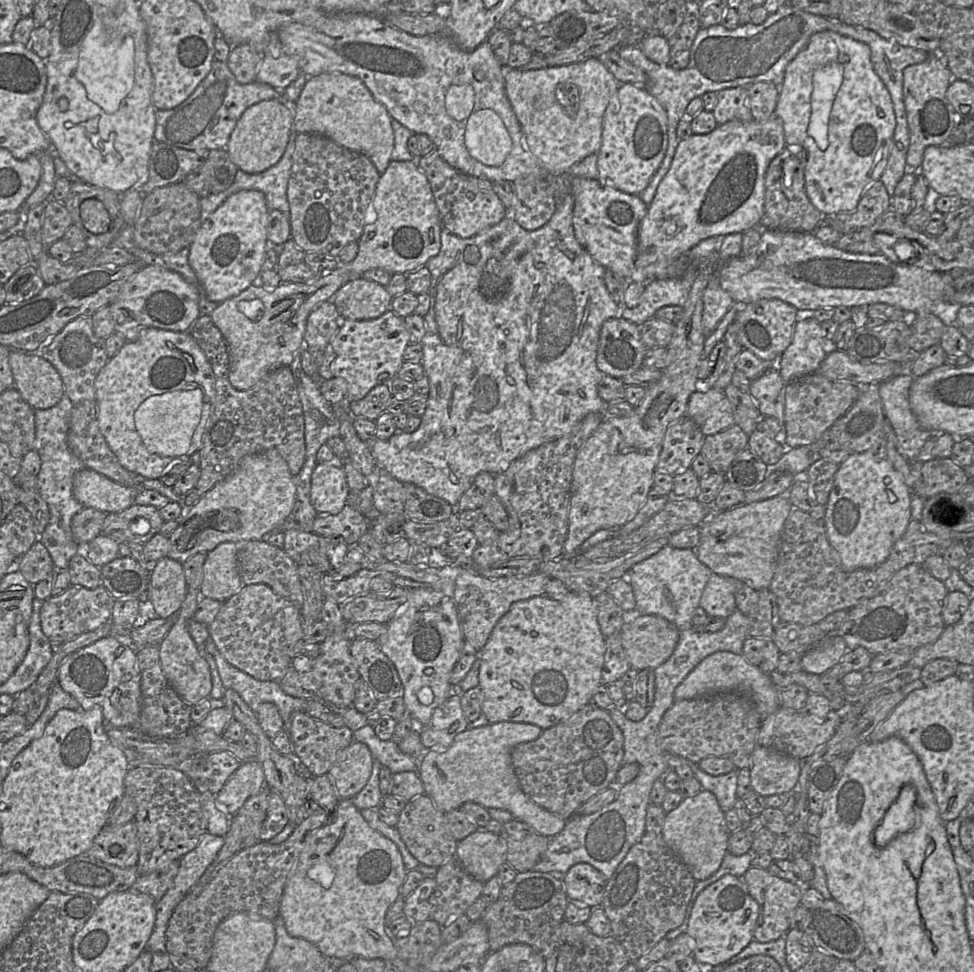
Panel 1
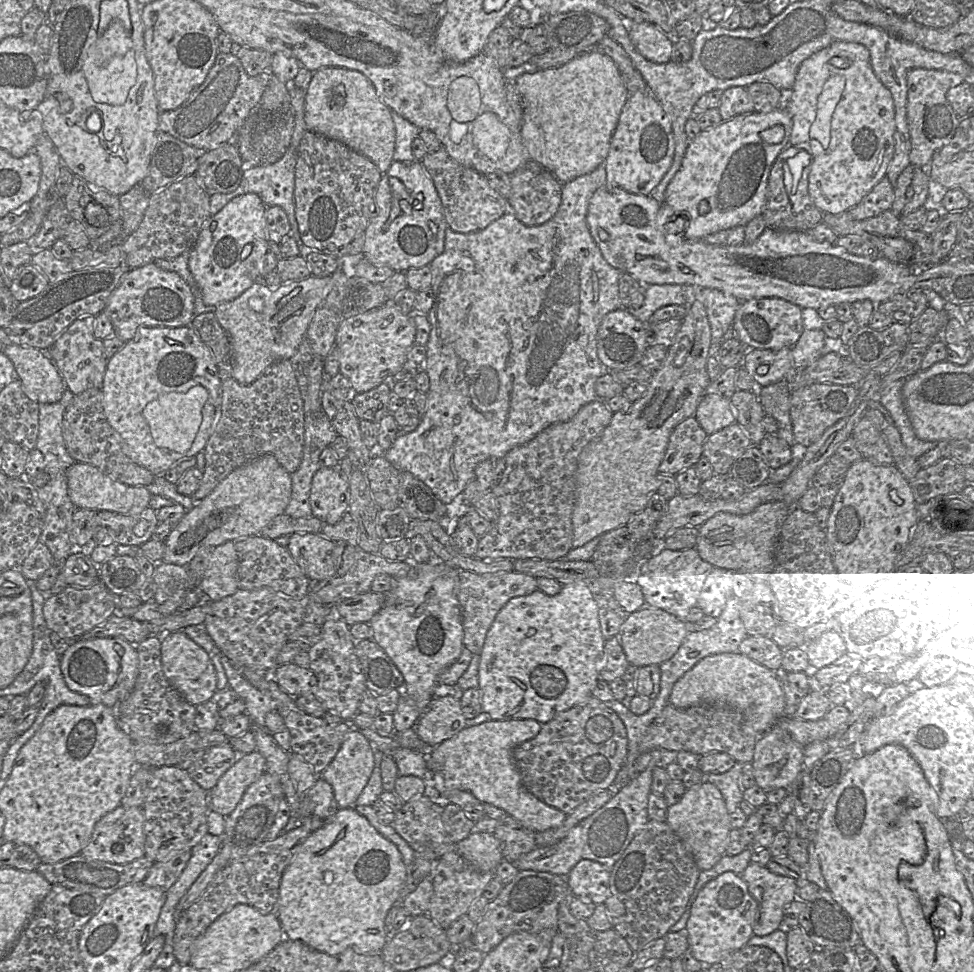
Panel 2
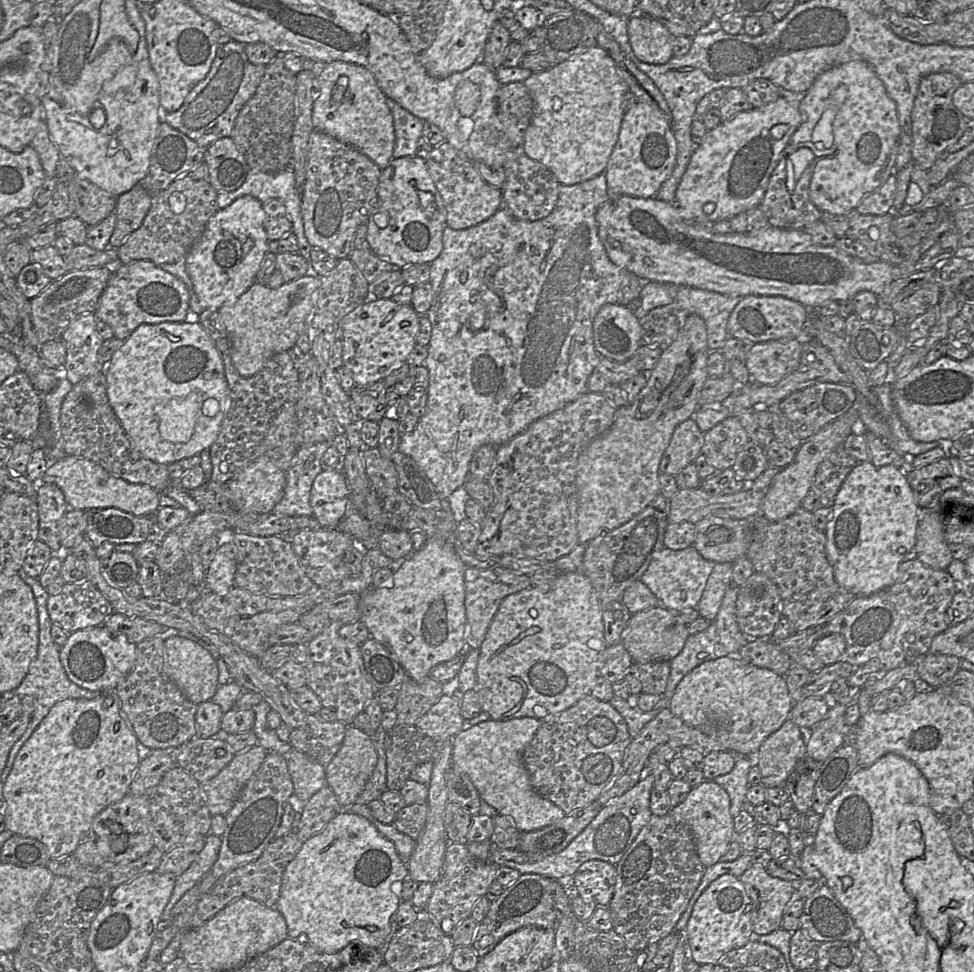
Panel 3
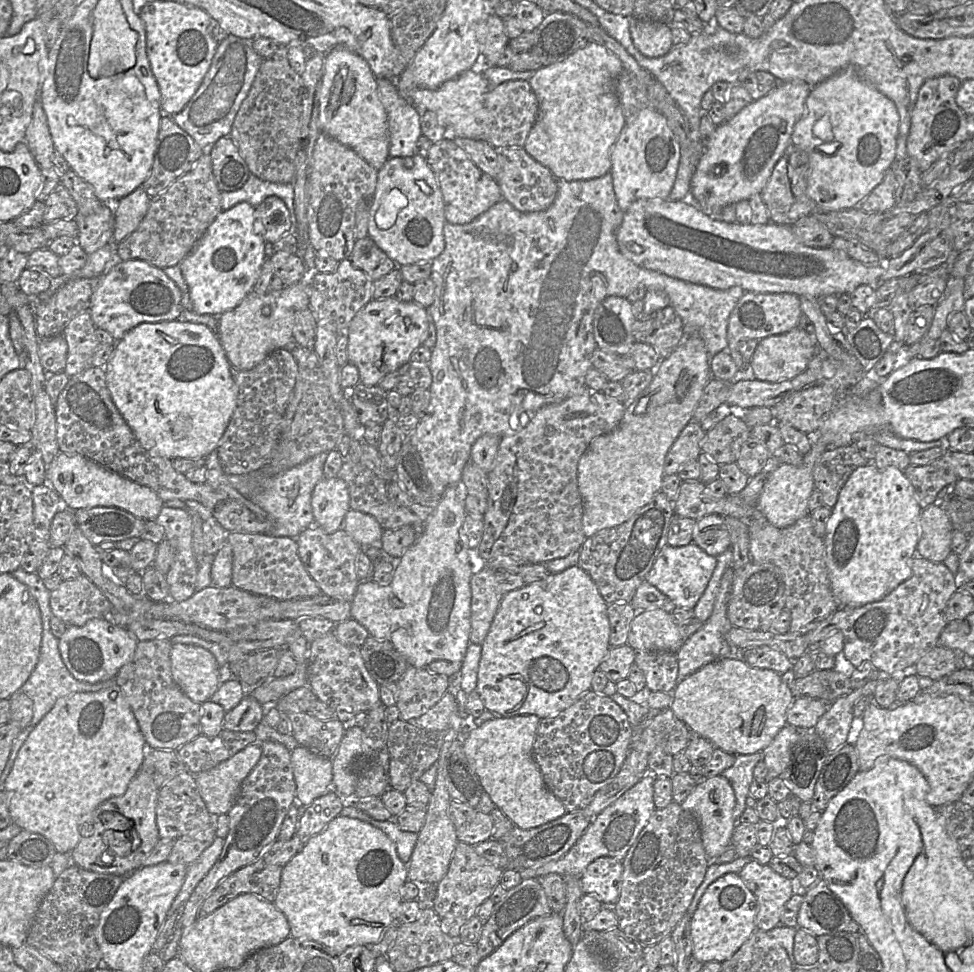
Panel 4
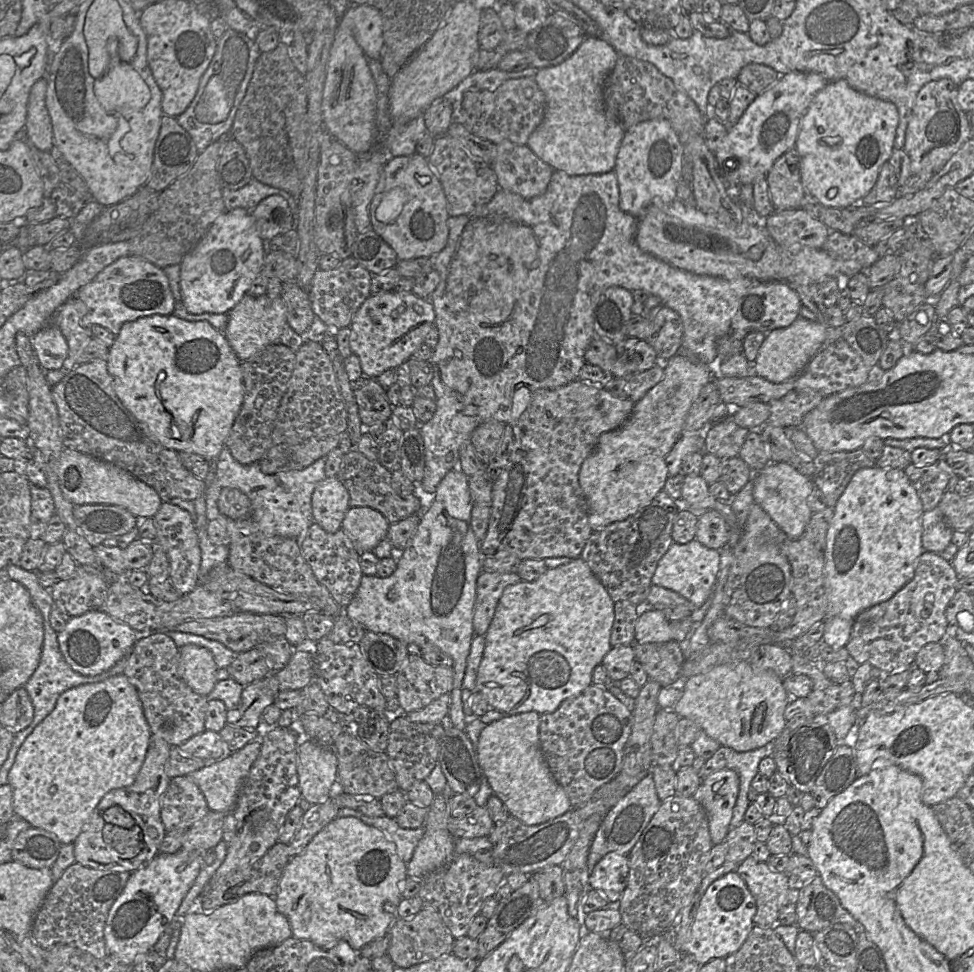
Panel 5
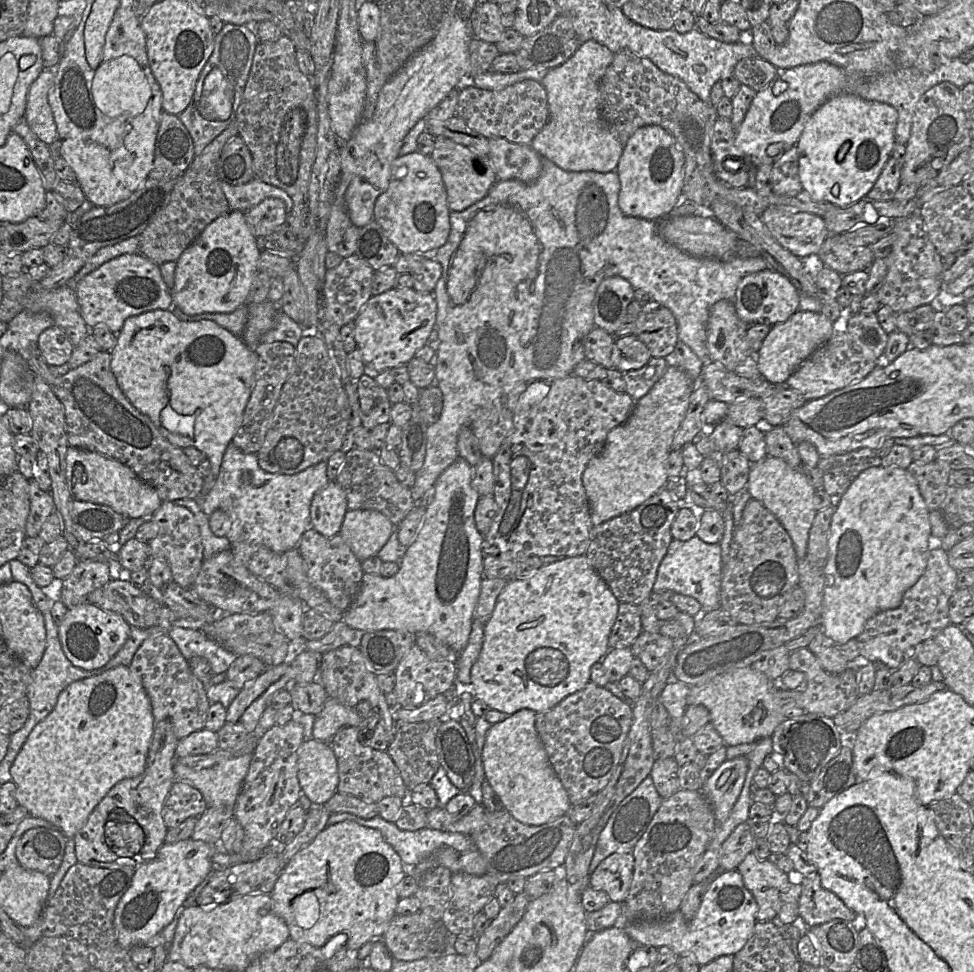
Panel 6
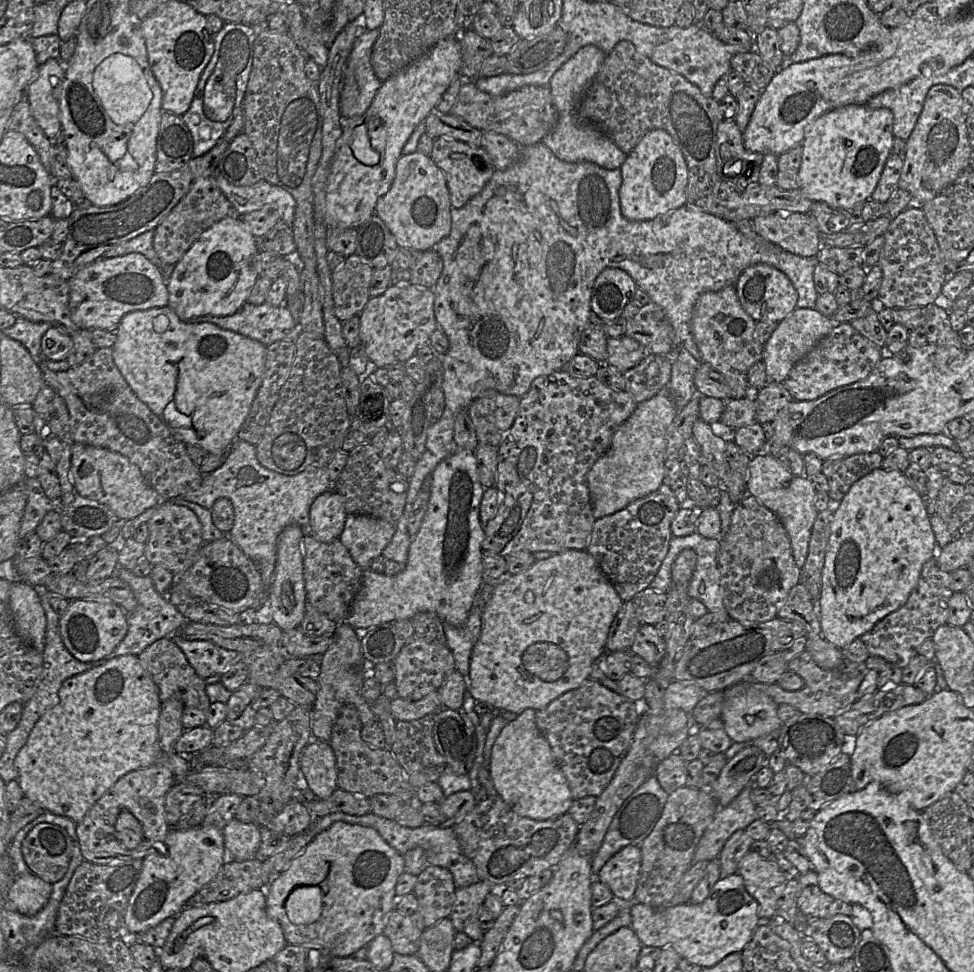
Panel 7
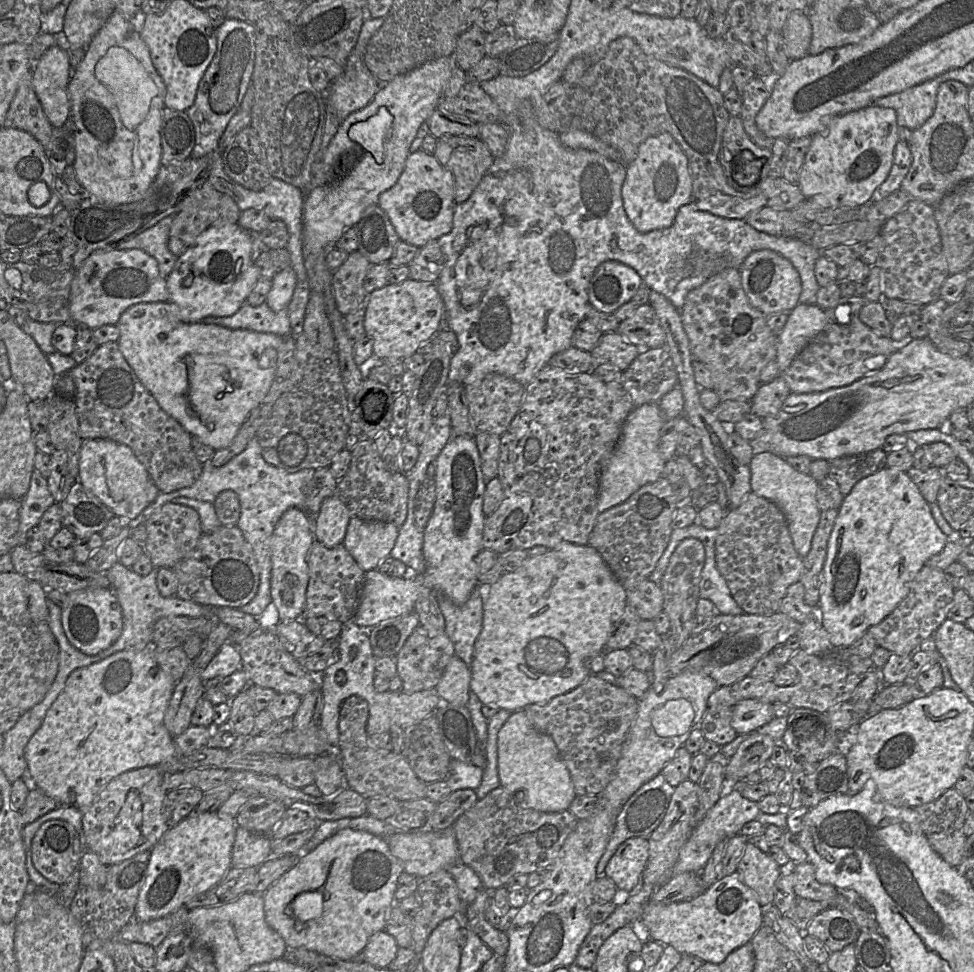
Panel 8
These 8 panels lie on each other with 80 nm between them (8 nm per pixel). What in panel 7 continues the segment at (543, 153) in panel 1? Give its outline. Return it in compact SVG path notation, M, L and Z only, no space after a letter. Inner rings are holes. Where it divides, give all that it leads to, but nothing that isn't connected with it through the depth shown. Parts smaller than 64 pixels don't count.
M586 45L580 48L554 73L548 87L551 91L554 105L558 110L559 119L556 127L541 142L557 158L563 161L571 163L591 162L602 168L614 170L621 167L625 161L626 154L608 135L583 120L580 115L583 97L599 72L606 55L595 45Z

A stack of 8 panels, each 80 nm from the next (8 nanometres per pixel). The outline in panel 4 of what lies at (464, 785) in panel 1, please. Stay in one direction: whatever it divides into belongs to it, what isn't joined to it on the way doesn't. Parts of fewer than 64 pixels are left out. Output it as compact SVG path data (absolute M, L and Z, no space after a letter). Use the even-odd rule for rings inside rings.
M534 714L492 719L473 729L463 739L464 752L492 802L514 826L531 829L566 814L563 803L547 788L533 756L540 718Z

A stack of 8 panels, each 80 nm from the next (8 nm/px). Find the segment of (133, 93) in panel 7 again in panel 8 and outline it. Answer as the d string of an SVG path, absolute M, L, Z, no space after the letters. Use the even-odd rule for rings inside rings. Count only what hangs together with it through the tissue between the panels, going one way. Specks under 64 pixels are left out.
M111 47L96 65L97 79L112 94L123 125L134 131L146 118L158 88L140 61L127 49Z

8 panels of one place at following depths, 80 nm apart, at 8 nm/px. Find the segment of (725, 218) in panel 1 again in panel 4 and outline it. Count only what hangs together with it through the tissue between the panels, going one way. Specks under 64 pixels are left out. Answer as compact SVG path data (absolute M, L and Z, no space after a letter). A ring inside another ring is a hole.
M803 81L780 82L761 99L753 100L733 118L717 126L695 166L689 199L709 216L726 205L761 193L774 166L791 145L794 126L804 116L811 89Z

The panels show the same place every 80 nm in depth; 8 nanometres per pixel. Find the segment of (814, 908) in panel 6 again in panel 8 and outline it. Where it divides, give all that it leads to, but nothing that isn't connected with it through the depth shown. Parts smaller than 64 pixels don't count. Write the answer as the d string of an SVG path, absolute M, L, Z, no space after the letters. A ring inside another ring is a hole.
M808 861L796 864L794 893L799 898L829 903L841 895L834 886L816 880L814 866Z

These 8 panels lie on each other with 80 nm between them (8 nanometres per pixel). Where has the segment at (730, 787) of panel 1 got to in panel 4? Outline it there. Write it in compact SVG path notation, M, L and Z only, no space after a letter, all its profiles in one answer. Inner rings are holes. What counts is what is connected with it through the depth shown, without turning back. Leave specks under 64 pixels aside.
M761 752L736 755L734 764L721 773L730 782L735 793L735 807L733 810L735 823L737 823L747 807L746 799L749 794L750 785L754 780L753 770L760 760L762 760Z

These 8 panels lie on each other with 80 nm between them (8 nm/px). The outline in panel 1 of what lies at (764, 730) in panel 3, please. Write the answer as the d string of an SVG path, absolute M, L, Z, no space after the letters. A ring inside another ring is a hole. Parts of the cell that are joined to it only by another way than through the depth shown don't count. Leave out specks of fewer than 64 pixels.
M717 651L704 658L676 687L675 701L693 699L715 692L740 692L753 702L761 721L780 707L780 693L768 673L750 664L742 654Z

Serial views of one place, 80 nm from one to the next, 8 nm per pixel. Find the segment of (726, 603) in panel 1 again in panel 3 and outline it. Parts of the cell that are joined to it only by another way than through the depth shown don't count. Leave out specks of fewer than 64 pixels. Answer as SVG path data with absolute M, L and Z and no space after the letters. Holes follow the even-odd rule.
M716 563L698 602L701 617L712 621L721 607L726 590L733 581L733 563Z

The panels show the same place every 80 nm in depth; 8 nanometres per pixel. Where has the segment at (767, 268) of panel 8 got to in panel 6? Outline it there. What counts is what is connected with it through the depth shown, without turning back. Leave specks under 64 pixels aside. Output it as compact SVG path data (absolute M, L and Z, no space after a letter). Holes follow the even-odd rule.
M771 269L744 276L736 288L734 297L738 317L748 325L776 325L786 321L799 308L800 294L794 284L782 274Z

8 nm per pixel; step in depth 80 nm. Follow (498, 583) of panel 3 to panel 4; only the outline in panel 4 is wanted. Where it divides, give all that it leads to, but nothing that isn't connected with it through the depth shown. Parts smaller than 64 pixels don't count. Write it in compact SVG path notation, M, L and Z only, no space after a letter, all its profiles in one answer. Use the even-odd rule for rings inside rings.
M485 565L471 577L471 630L470 643L482 644L504 595L525 585L522 575L507 571L496 571Z

